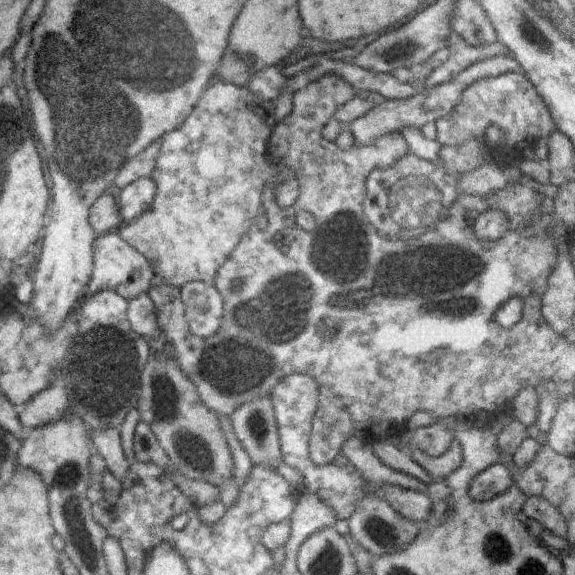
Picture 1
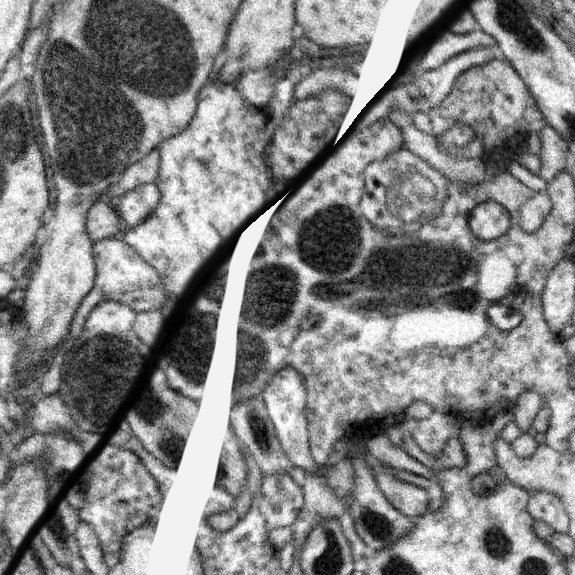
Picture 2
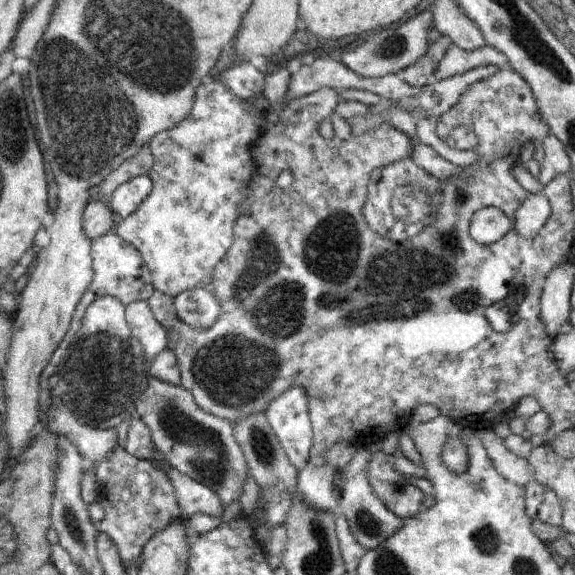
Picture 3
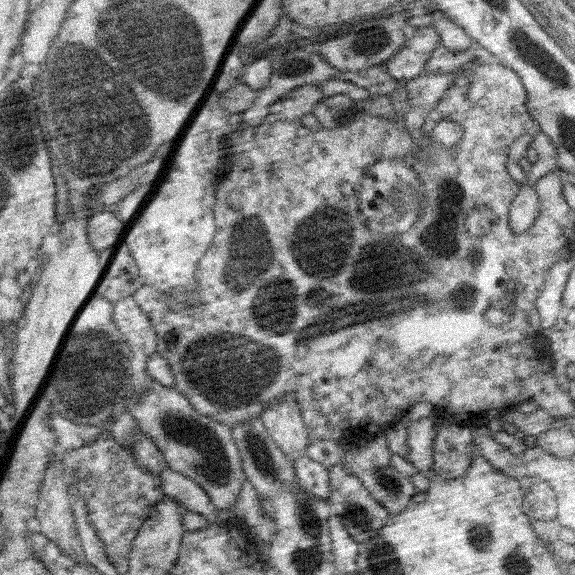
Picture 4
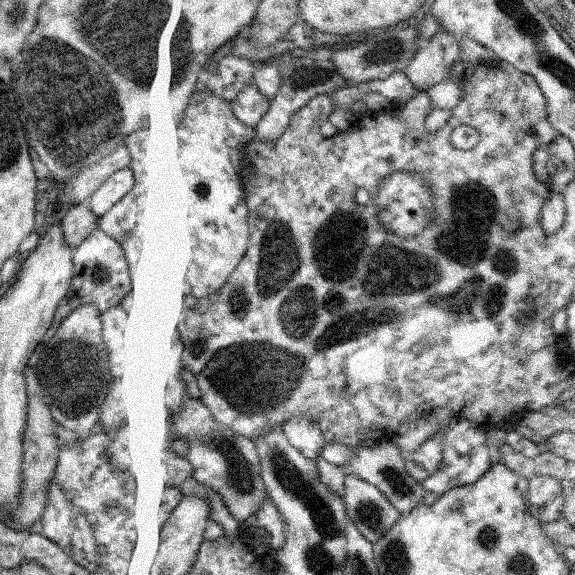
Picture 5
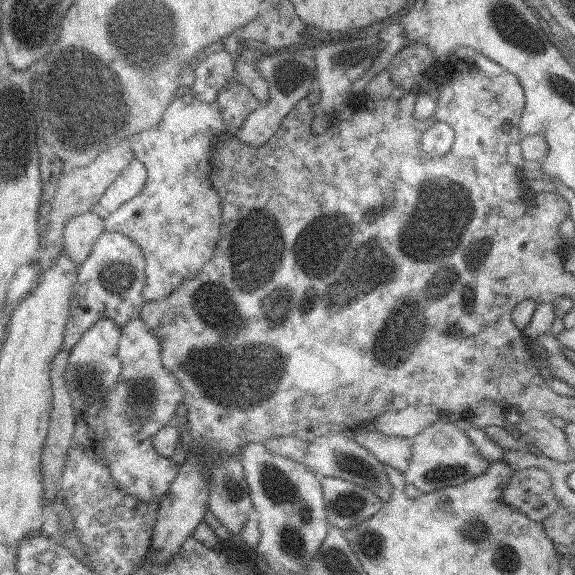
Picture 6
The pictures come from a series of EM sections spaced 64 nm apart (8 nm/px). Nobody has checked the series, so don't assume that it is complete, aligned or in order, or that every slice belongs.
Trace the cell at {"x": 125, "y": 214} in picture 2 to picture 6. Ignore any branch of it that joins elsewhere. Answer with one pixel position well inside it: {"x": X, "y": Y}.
{"x": 132, "y": 182}

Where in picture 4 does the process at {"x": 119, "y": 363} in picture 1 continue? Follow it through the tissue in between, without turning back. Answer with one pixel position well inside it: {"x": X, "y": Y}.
{"x": 87, "y": 376}

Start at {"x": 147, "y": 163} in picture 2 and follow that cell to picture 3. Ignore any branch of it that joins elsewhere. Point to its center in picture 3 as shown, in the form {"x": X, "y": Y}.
{"x": 139, "y": 166}

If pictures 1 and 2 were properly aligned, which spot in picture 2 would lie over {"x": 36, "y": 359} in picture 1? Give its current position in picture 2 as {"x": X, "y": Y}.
{"x": 36, "y": 363}

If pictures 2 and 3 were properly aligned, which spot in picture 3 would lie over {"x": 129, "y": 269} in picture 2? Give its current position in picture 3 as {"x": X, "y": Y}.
{"x": 123, "y": 261}

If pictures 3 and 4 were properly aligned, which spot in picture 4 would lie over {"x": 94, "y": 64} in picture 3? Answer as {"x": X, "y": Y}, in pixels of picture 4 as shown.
{"x": 104, "y": 70}

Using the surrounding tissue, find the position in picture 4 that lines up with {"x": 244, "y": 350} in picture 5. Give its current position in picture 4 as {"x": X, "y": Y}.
{"x": 218, "y": 344}

